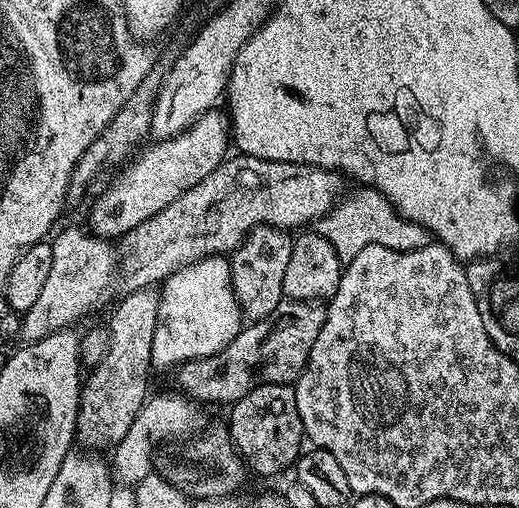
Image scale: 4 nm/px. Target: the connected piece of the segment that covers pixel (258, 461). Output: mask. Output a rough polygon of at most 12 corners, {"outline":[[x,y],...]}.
{"outline":[[293,384],[248,391],[230,438],[253,472],[297,462],[304,434]]}

